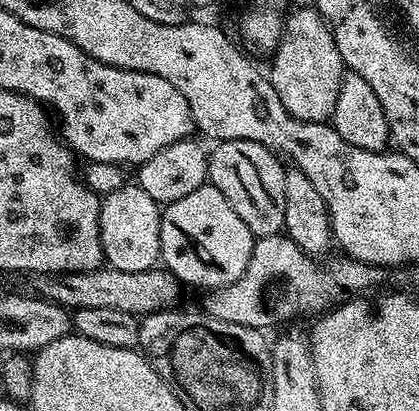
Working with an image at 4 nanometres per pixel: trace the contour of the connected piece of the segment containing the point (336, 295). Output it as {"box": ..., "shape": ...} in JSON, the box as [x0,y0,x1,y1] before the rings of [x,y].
{"box":[202,232,388,331],"shape":[[[280,232],[264,238],[256,238],[245,272],[241,272],[241,276],[233,280],[233,284],[208,289],[204,293],[207,295],[203,298],[202,313],[208,314],[213,320],[225,320],[225,324],[241,324],[254,330],[266,331],[267,326],[273,325],[274,322],[287,322],[290,318],[297,317],[298,314],[311,314],[314,310],[330,311],[348,296],[359,296],[364,292],[374,291],[379,288],[374,288],[374,286],[381,285],[387,278],[388,271],[382,266],[370,266],[346,256],[338,257],[328,257],[327,266],[318,266],[315,263],[318,261],[301,248],[297,248],[297,244],[293,244],[293,240],[288,238],[286,233]]]}

